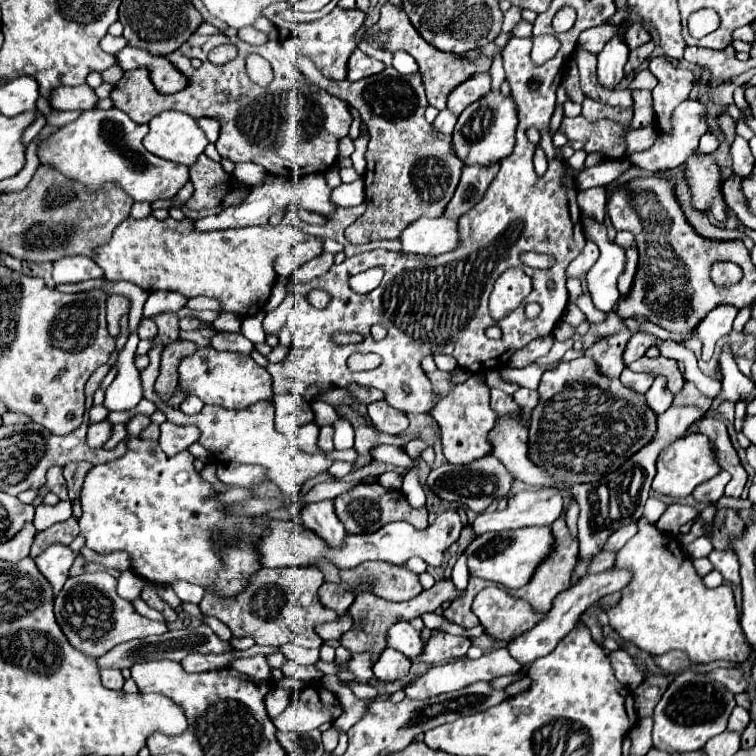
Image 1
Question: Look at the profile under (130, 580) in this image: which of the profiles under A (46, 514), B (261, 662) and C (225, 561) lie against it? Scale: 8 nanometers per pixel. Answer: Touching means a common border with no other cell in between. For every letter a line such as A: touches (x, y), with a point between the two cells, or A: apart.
A: apart
B: apart
C: touches (141, 576)

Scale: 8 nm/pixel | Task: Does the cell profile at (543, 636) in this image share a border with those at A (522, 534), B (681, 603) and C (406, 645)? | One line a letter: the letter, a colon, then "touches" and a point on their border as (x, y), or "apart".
A: apart
B: touches (624, 569)
C: apart

